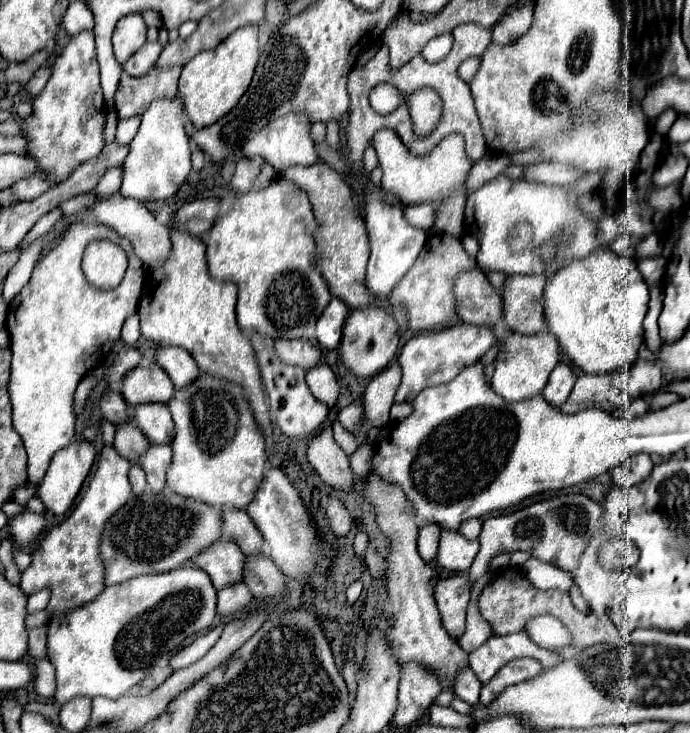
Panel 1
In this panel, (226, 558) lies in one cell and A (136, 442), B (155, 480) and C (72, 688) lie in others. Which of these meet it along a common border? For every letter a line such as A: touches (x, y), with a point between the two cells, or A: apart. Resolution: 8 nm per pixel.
A: apart
B: apart
C: touches (206, 573)

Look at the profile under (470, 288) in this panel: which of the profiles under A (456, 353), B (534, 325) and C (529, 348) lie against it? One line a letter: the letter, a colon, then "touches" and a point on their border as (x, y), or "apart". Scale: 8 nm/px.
A: touches (475, 323)
B: touches (501, 304)
C: apart

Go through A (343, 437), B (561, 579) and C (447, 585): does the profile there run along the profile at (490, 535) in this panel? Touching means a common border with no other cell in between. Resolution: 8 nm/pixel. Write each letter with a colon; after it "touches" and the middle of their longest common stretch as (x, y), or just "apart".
A: apart
B: touches (553, 565)
C: touches (469, 577)

